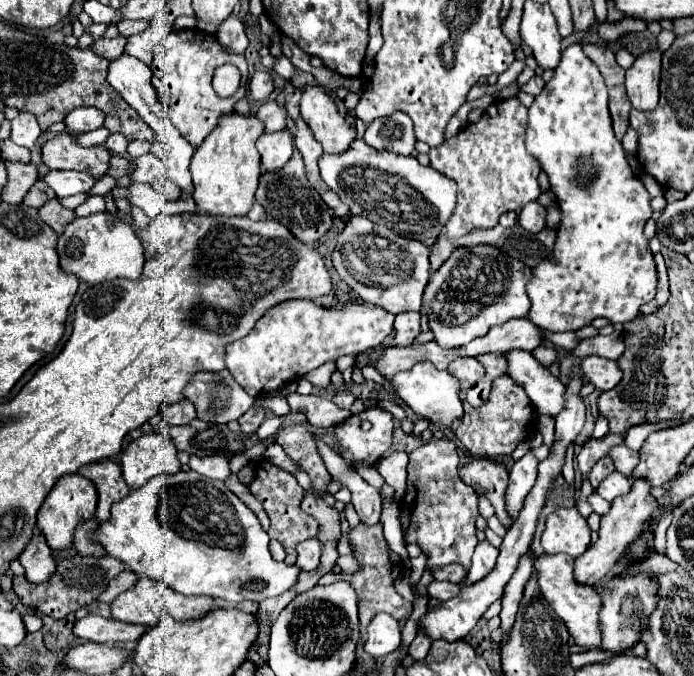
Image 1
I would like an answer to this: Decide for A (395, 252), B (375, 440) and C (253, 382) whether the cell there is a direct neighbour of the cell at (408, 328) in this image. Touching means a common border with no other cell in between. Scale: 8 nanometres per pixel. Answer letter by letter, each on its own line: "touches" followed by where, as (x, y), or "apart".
A: touches (408, 311)
B: apart
C: touches (392, 332)

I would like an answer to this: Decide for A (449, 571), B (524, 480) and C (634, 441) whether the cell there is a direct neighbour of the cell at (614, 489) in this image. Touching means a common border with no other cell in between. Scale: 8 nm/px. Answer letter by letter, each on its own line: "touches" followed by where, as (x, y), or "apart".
A: apart
B: apart
C: apart

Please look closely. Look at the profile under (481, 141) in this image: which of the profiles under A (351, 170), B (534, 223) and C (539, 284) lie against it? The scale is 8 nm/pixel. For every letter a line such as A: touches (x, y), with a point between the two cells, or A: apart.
A: touches (455, 202)
B: touches (525, 204)
C: touches (525, 144)

